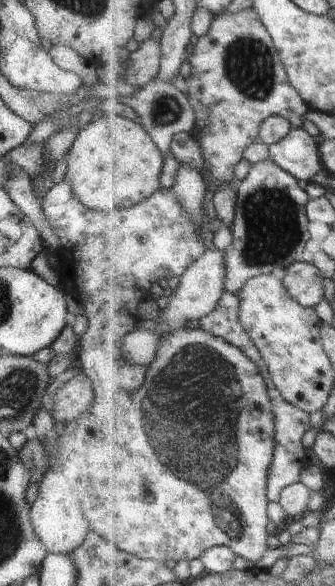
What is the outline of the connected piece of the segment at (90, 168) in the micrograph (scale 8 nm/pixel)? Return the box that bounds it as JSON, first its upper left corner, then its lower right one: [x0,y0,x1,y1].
[64,115,165,212]

